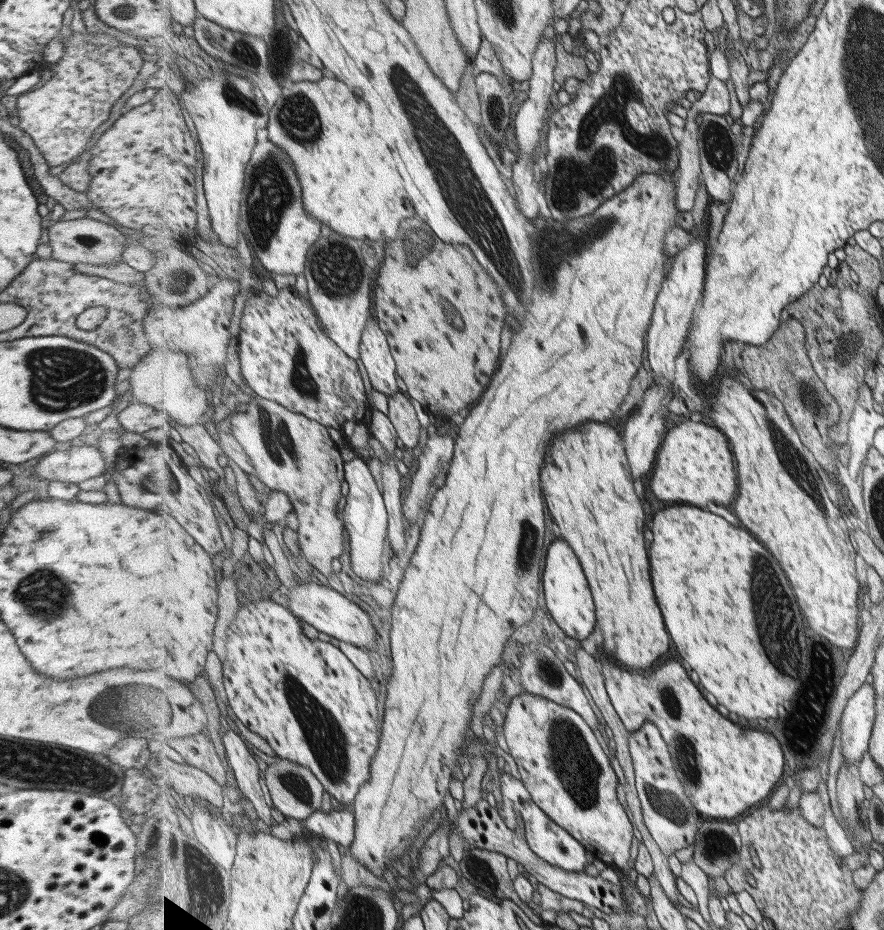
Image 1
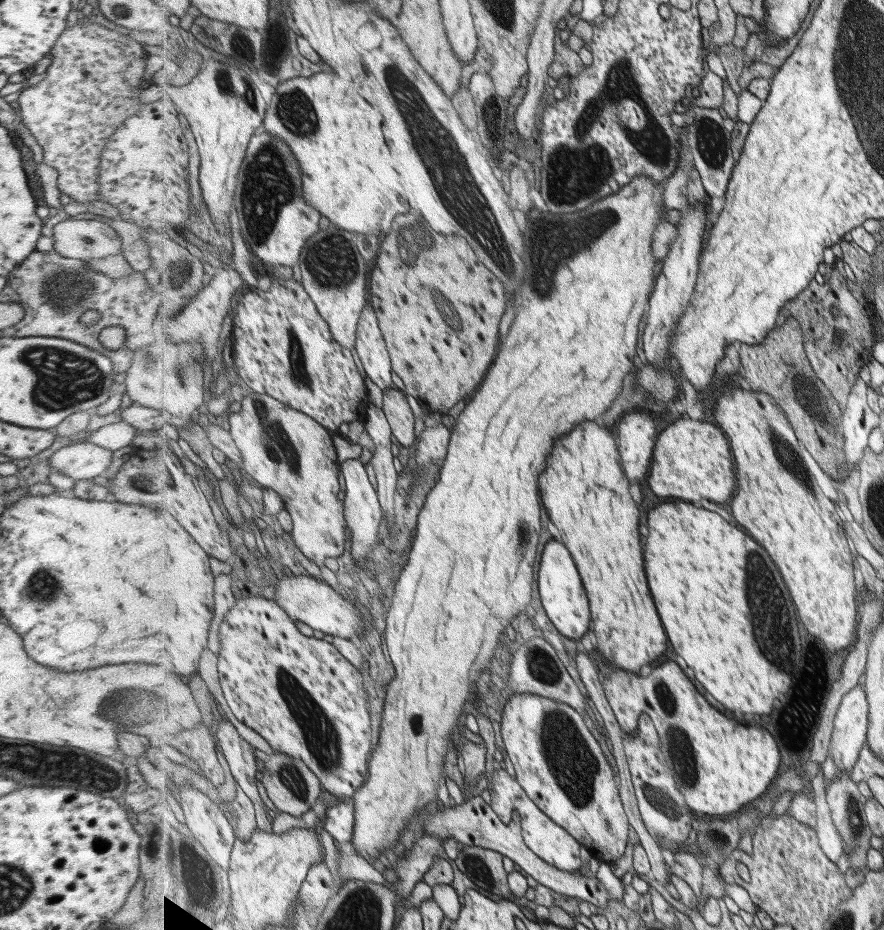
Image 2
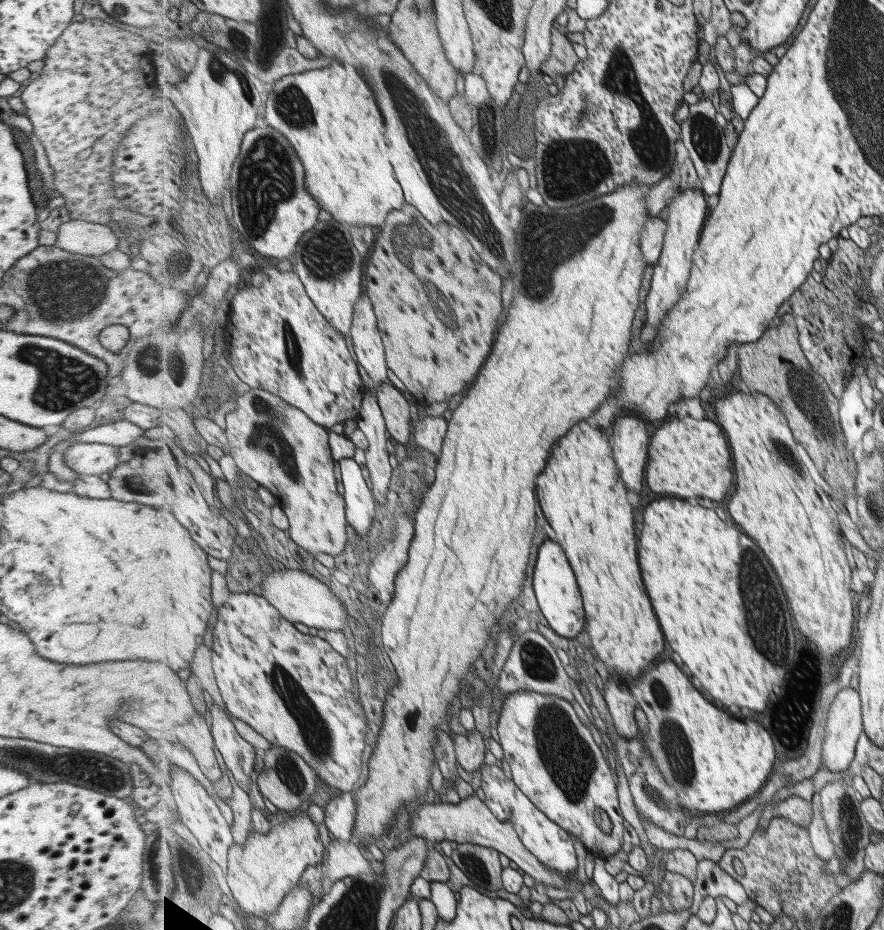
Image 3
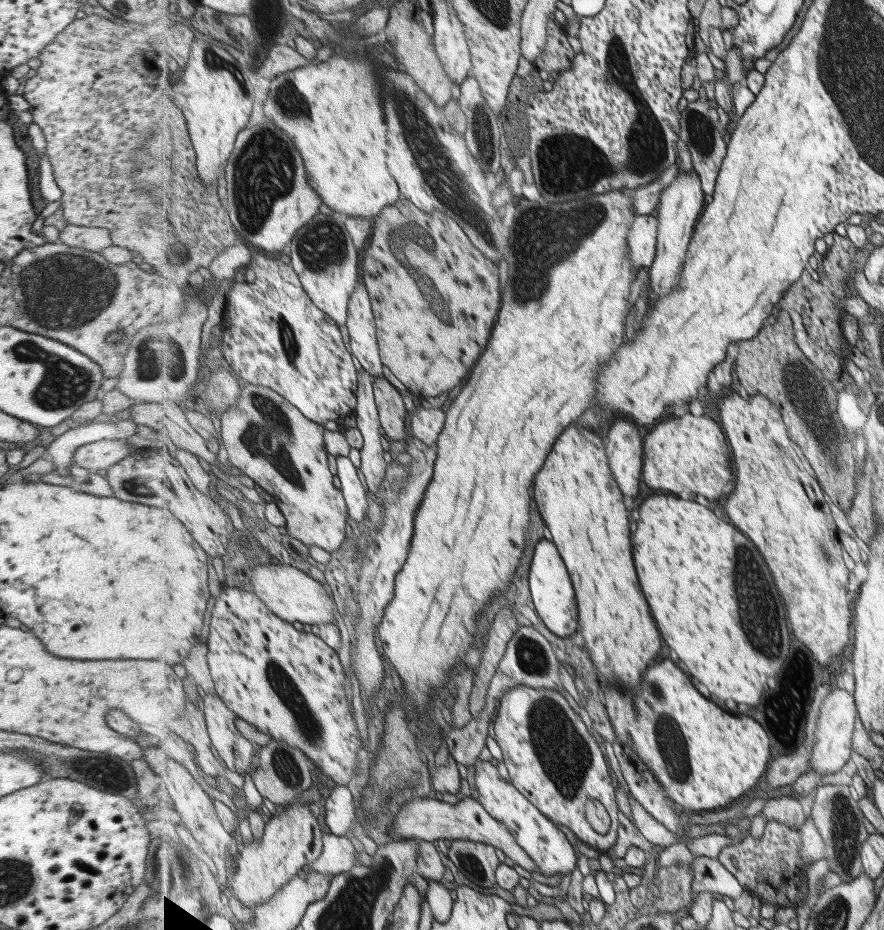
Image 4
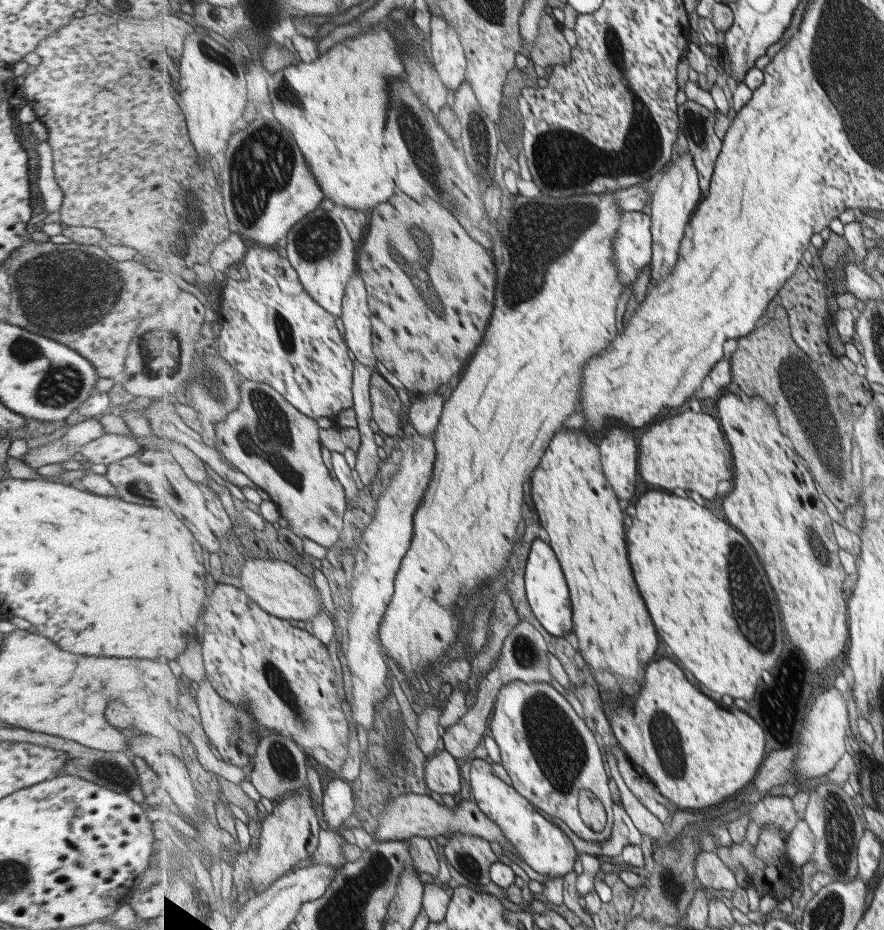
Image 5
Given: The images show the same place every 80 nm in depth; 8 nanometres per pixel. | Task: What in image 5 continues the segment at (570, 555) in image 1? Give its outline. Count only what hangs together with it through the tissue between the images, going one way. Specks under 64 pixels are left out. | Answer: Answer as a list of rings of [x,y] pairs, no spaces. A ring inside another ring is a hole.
[[[547,537],[535,538],[529,552],[524,574],[524,585],[530,608],[539,623],[555,637],[565,637],[574,632],[573,608],[567,578],[559,564],[559,558],[548,543]]]

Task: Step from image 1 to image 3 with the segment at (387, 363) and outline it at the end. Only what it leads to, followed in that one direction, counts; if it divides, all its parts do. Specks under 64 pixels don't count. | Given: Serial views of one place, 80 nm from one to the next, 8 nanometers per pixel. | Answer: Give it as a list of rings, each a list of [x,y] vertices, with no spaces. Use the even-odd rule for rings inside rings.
[[[364,292],[356,304],[352,326],[352,344],[359,364],[377,387],[389,383],[389,366],[385,360],[385,346],[377,328],[373,304]]]

